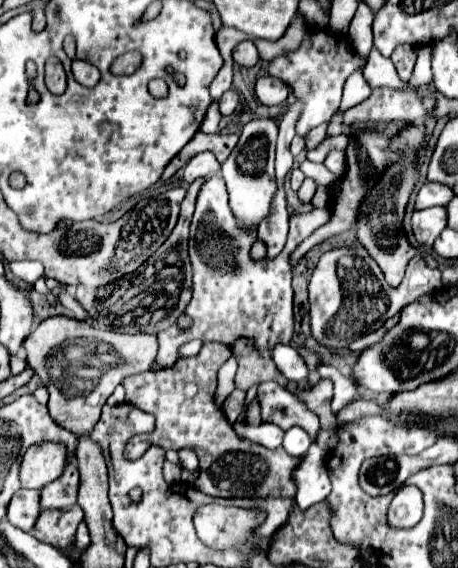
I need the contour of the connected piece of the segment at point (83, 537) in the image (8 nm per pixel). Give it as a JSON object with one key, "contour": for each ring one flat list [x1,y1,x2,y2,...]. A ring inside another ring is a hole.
{"contour":[[82,521,76,532,76,547,85,550,90,545,91,540,89,540,89,531,85,521]]}

